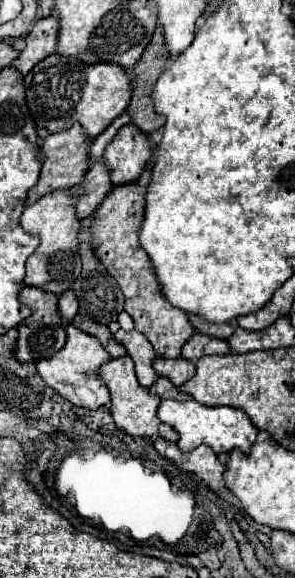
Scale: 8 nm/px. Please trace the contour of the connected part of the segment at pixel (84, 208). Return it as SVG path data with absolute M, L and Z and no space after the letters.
M95 164L87 170L87 174L83 176L83 182L79 184L81 194L75 196L75 212L79 218L87 218L93 214L93 210L103 202L103 198L107 196L107 192L111 190L111 180L109 180L109 172L105 170L105 164Z

